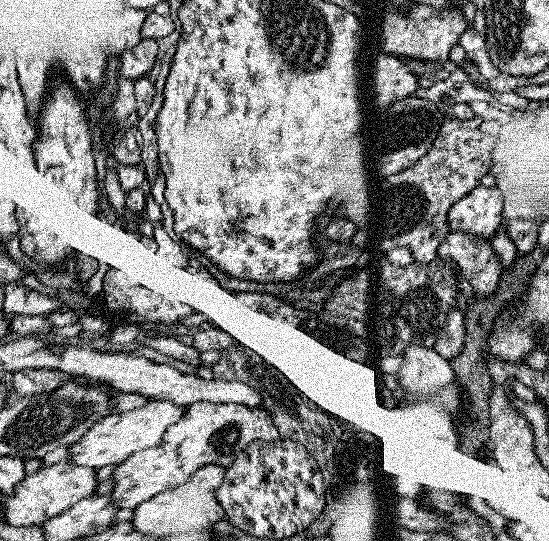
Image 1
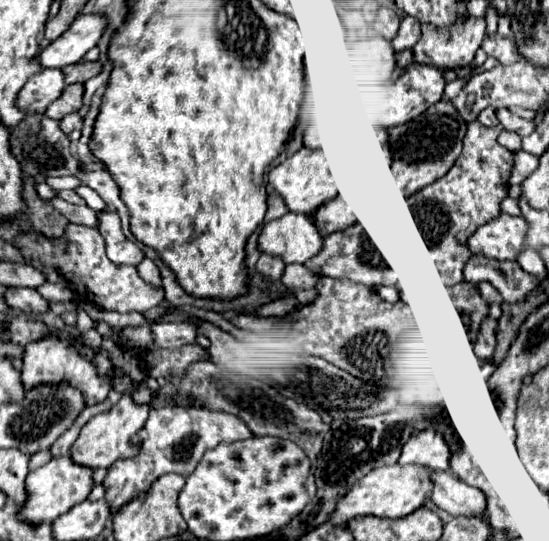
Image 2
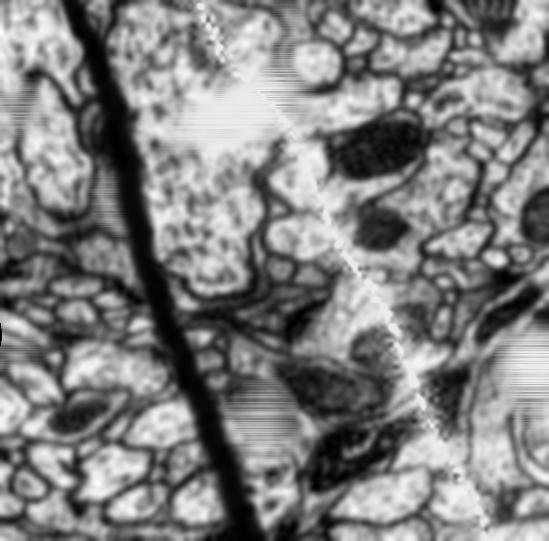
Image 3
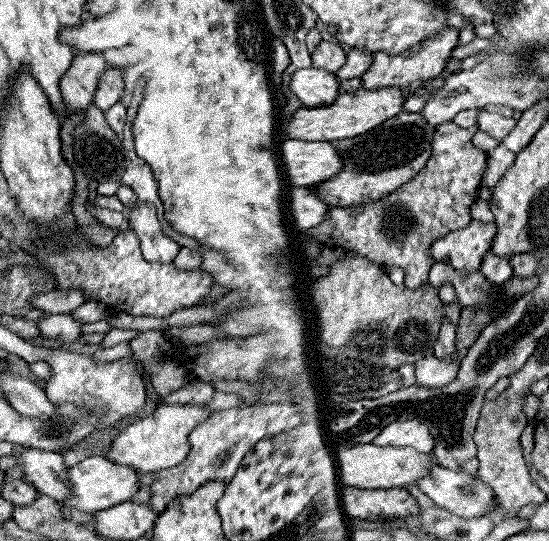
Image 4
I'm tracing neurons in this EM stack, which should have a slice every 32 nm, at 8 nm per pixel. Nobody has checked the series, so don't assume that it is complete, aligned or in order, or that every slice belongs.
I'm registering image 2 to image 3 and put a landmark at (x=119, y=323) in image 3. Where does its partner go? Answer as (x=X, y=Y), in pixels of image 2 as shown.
(x=70, y=319)

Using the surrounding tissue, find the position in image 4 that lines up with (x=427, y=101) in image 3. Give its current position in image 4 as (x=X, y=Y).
(x=430, y=101)

